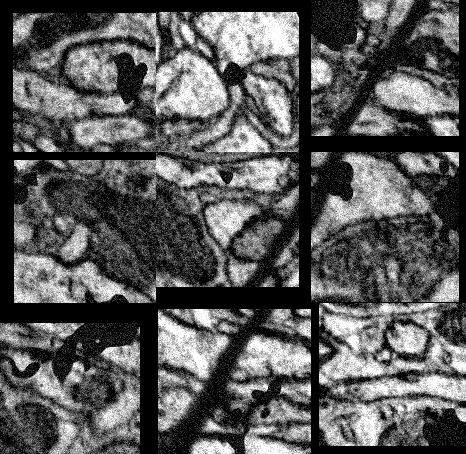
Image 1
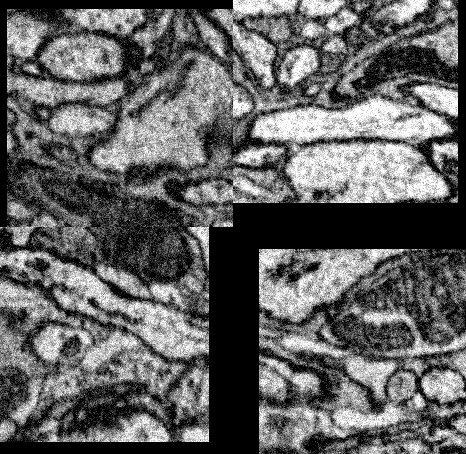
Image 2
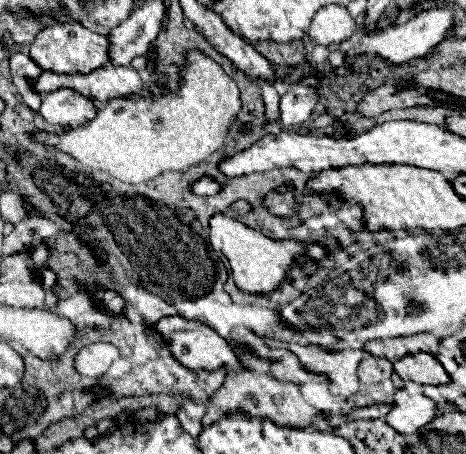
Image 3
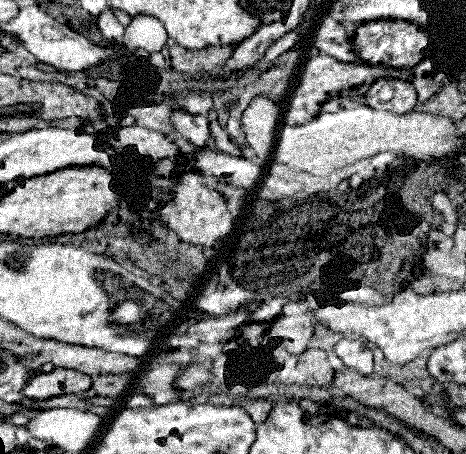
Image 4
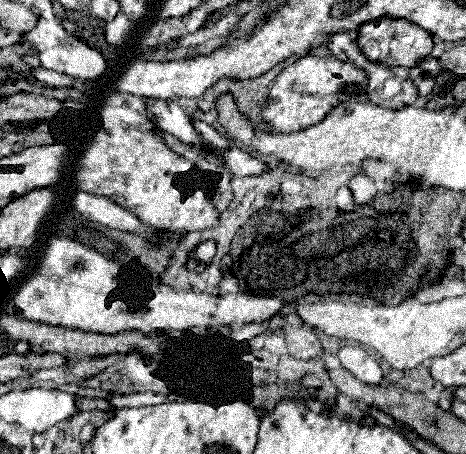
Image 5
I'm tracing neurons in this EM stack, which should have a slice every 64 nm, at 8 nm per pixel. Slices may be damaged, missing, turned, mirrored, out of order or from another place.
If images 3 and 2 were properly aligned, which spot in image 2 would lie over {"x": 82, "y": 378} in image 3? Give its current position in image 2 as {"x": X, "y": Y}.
{"x": 57, "y": 365}

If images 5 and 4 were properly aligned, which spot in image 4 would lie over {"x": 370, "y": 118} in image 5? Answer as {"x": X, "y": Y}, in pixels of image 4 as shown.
{"x": 371, "y": 118}

